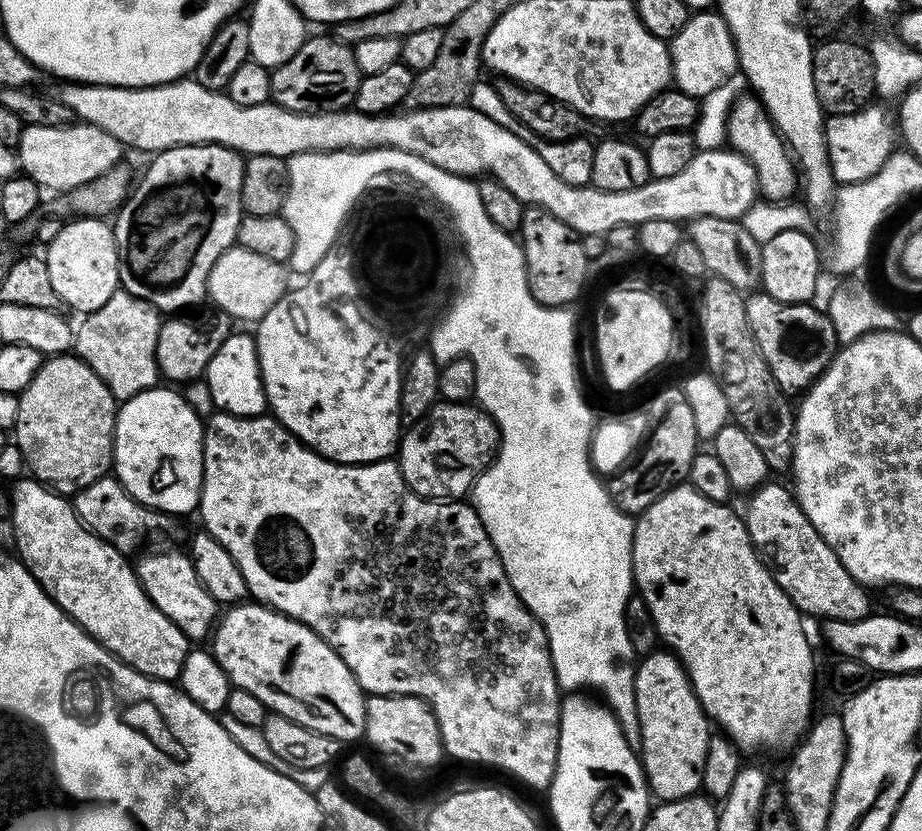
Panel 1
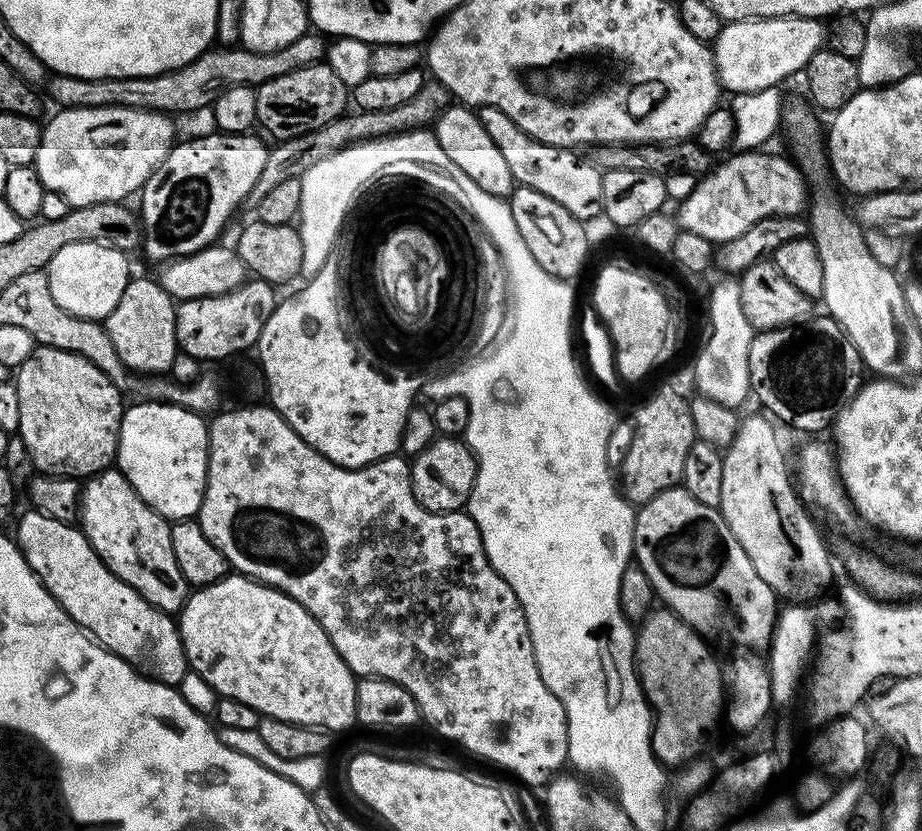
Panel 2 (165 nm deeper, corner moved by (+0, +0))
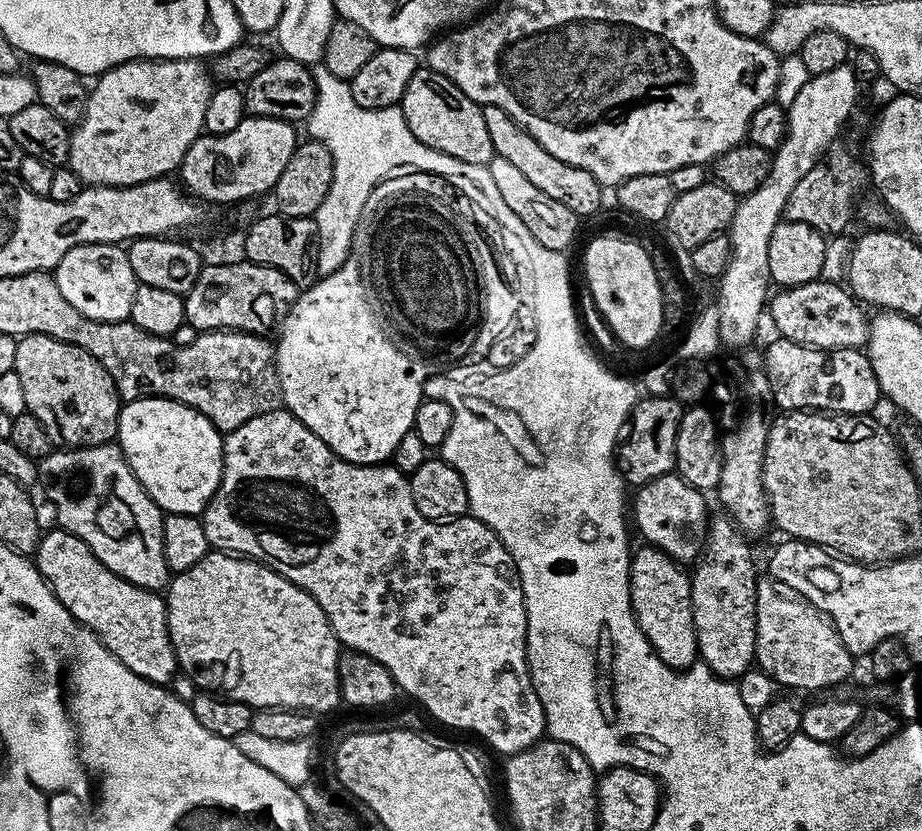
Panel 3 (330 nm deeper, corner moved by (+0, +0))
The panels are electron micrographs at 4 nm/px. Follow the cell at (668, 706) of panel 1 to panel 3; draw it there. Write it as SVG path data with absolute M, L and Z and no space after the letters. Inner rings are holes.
M643 546L631 553L628 566L630 602L636 625L646 634L650 646L673 670L687 670L697 663L696 631L692 609L692 581L689 573L661 548Z

